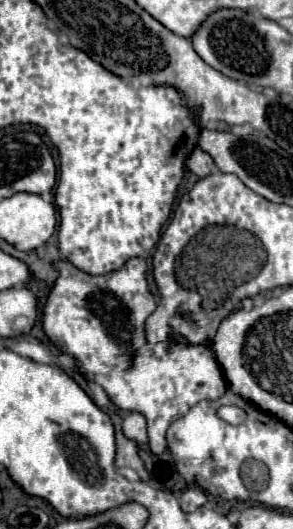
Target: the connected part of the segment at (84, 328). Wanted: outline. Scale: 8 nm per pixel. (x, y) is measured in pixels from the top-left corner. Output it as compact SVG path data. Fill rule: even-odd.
M142 257L130 259L122 269L112 271L108 275L88 275L76 269L68 261L58 263L60 277L52 287L42 315L42 329L48 339L64 353L76 359L76 367L90 379L96 379L98 385L108 393L108 397L118 405L122 411L138 411L148 419L148 437L150 437L150 451L154 455L162 455L168 451L166 447L166 427L178 415L190 411L192 405L200 401L216 401L226 393L224 375L212 355L210 349L194 349L194 347L176 347L170 349L168 343L162 345L148 345L144 321L156 309L156 297L150 293L146 281L146 261Z

